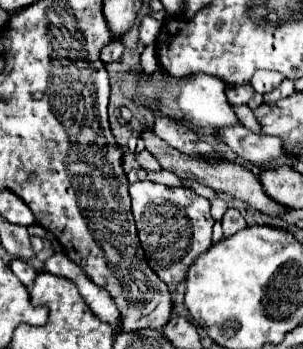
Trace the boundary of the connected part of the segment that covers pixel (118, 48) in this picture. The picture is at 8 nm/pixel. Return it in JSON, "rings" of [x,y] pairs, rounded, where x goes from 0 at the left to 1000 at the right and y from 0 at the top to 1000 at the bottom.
{"rings":[[[370,115],[363,126],[350,126],[337,143],[330,143],[330,172],[337,178],[376,178],[403,160],[409,149],[409,126],[396,115]]]}

